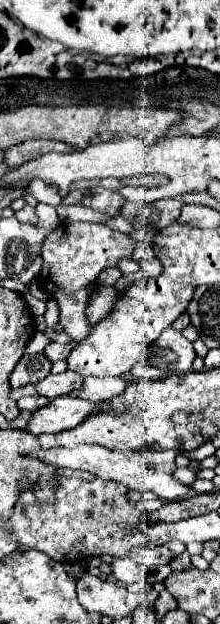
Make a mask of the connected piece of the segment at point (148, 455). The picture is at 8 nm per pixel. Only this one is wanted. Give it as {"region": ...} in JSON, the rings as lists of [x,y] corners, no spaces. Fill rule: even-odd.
{"region":[[[79,445],[73,449],[55,447],[55,449],[47,449],[47,451],[39,451],[39,453],[35,453],[35,457],[45,463],[57,465],[57,467],[89,471],[101,479],[111,479],[111,481],[123,483],[127,489],[135,489],[139,493],[153,493],[163,501],[185,499],[193,493],[193,489],[189,485],[183,487],[183,483],[173,479],[173,471],[177,469],[175,467],[175,457],[177,457],[175,451],[143,449],[143,451],[135,451],[135,453],[123,453],[123,451],[111,451],[101,445]]]}

